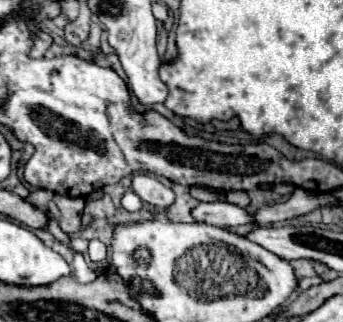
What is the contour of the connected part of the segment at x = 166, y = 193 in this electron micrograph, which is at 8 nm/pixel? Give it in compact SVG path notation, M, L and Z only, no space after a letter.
M138 174L132 180L134 192L142 198L142 202L152 204L156 208L168 208L174 202L174 192L172 188L164 186L158 178L148 176L148 174Z

